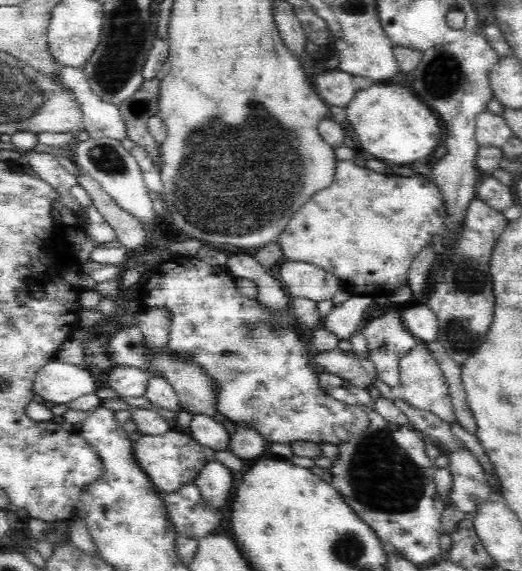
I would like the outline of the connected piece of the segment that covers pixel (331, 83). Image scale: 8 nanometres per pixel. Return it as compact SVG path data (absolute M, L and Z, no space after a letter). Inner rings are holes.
M338 69L312 78L316 93L329 107L345 108L361 89L369 89L373 85L373 81L367 77L355 77Z

